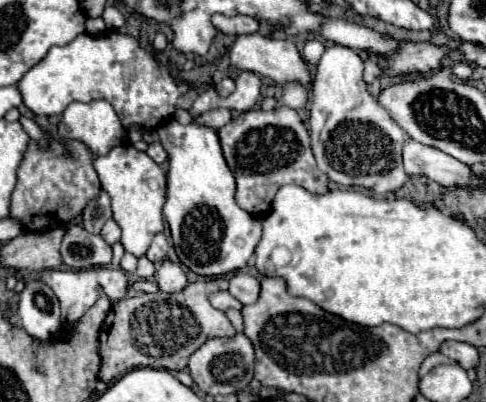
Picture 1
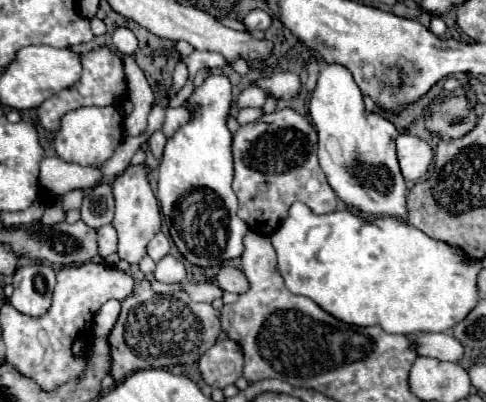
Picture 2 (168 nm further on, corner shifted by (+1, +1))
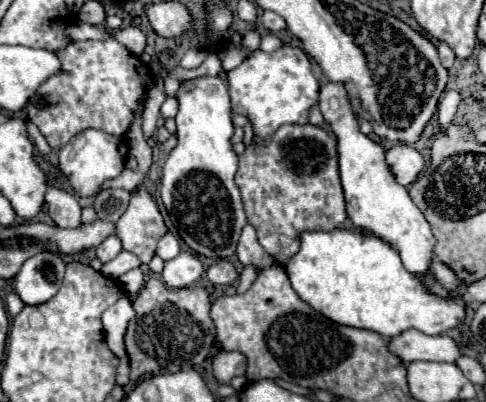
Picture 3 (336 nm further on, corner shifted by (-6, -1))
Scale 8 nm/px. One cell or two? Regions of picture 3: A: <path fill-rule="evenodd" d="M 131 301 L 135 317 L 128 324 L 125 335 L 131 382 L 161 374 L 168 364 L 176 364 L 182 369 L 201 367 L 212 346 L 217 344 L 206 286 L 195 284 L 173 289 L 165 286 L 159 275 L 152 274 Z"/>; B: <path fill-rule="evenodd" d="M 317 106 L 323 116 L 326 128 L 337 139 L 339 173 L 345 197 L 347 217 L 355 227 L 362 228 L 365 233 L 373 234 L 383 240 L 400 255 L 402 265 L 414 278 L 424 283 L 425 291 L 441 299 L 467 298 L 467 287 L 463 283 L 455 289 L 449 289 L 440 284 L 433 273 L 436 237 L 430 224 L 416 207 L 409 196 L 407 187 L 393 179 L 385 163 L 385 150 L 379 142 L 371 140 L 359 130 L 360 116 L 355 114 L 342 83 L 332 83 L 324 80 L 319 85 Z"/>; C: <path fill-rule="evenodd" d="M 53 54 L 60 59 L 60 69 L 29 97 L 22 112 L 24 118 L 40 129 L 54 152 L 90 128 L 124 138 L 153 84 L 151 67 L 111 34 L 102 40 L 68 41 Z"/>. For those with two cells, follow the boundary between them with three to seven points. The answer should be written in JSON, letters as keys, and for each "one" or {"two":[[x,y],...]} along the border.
{"A":"one","B":"one","C":"one"}

